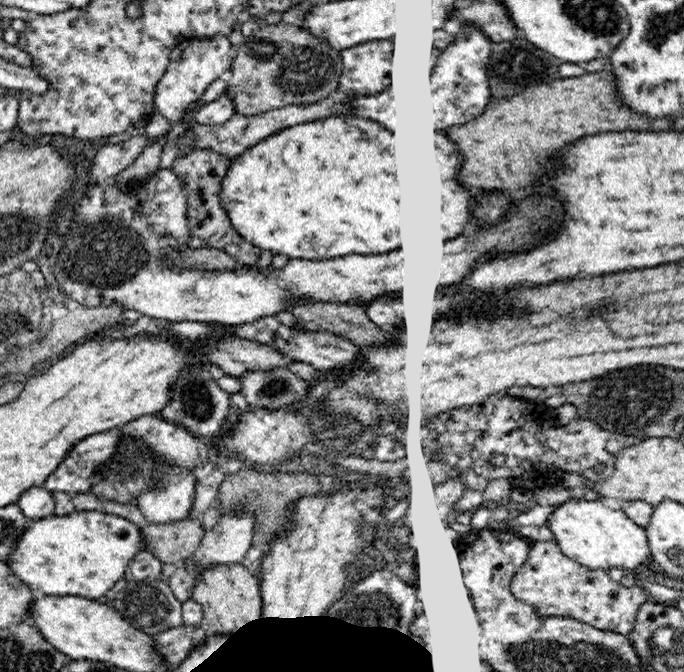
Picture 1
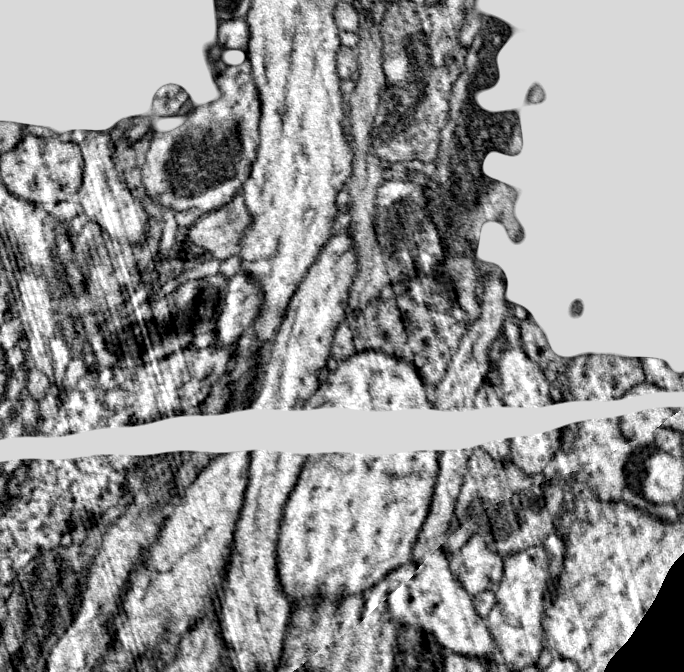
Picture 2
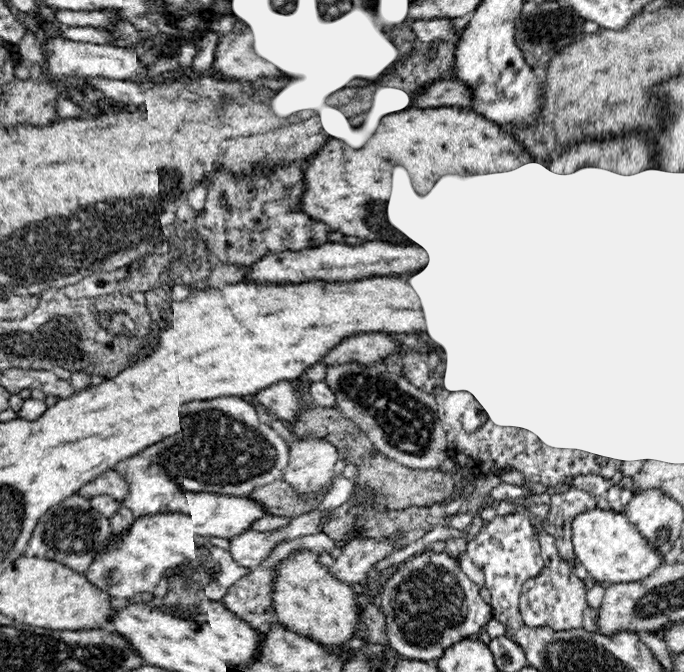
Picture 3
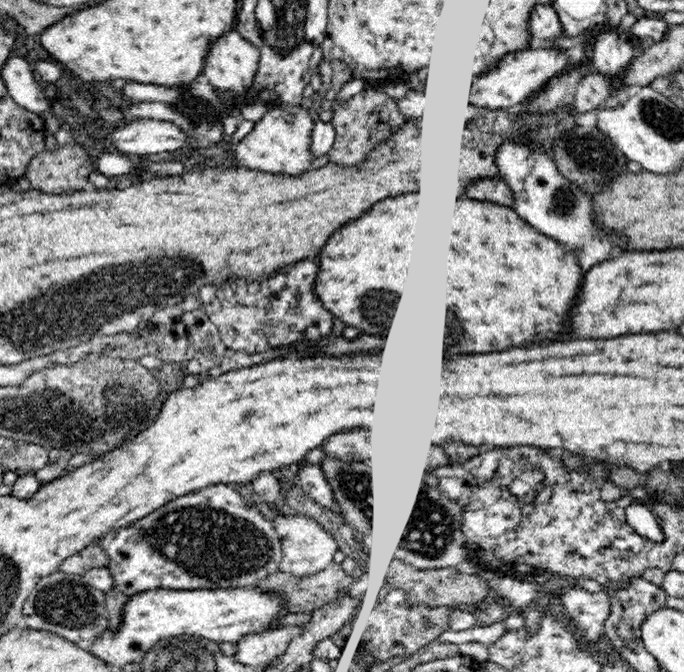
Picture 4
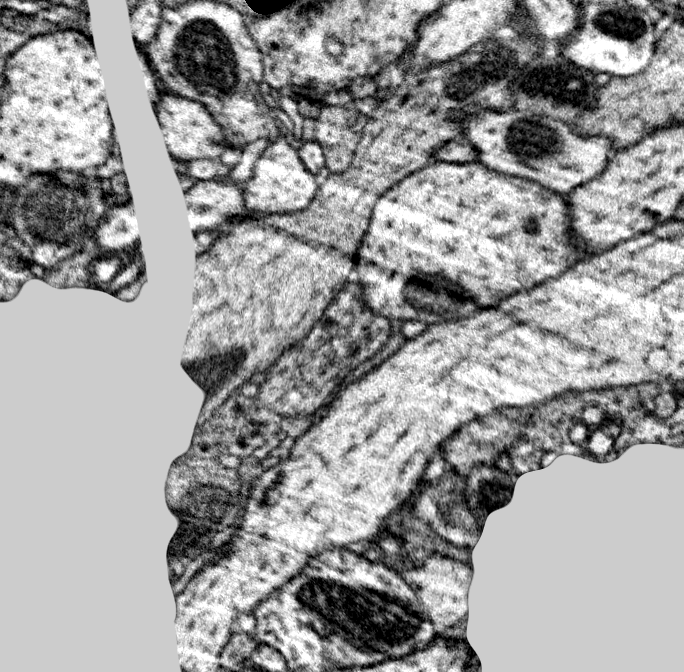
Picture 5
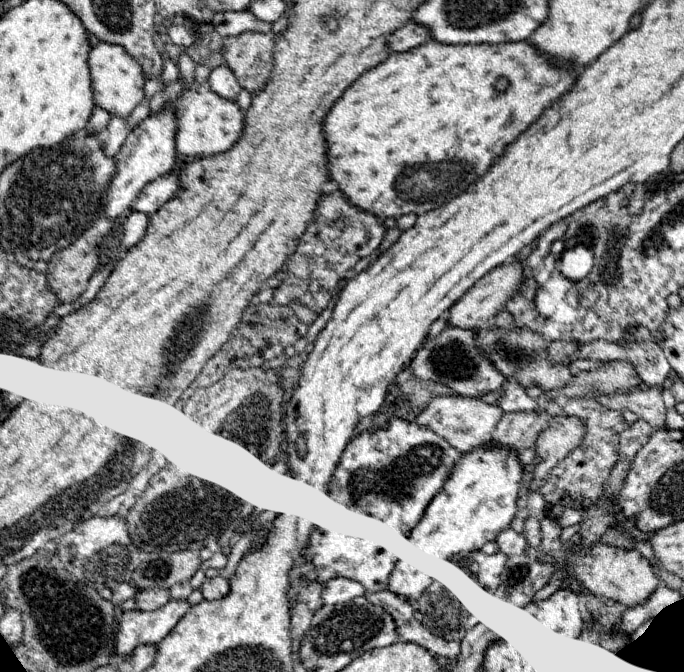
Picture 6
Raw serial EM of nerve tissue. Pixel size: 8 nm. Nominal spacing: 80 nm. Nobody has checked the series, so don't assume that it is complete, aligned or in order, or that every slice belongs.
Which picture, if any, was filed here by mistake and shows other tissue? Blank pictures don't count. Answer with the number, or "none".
none

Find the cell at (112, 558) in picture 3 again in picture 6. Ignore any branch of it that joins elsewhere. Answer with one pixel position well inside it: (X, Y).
(479, 503)

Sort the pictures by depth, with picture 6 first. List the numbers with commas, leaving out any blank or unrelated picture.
6, 5, 4, 3, 2, 1

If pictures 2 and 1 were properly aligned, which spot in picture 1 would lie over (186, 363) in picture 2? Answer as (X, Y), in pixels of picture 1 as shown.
(346, 384)

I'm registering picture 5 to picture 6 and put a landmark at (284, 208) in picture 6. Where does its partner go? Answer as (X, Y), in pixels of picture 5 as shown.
(318, 288)

